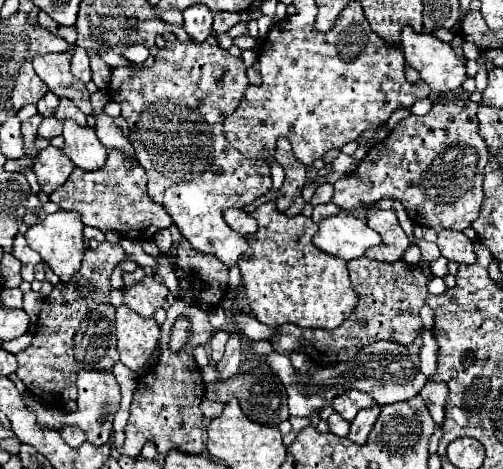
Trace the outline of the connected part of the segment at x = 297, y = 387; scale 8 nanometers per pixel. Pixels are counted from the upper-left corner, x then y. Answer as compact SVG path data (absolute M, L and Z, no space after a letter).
M379 341L373 345L363 347L349 363L337 363L329 367L319 367L315 369L313 377L303 375L295 371L287 355L271 353L263 357L269 365L273 365L273 371L279 375L283 385L289 391L289 413L295 417L311 417L313 411L323 409L325 401L331 401L335 395L341 395L349 389L359 389L369 393L379 405L389 405L397 401L407 401L415 397L421 387L427 383L427 377L419 371L417 367L417 355L383 355L383 347L399 347L395 341Z

